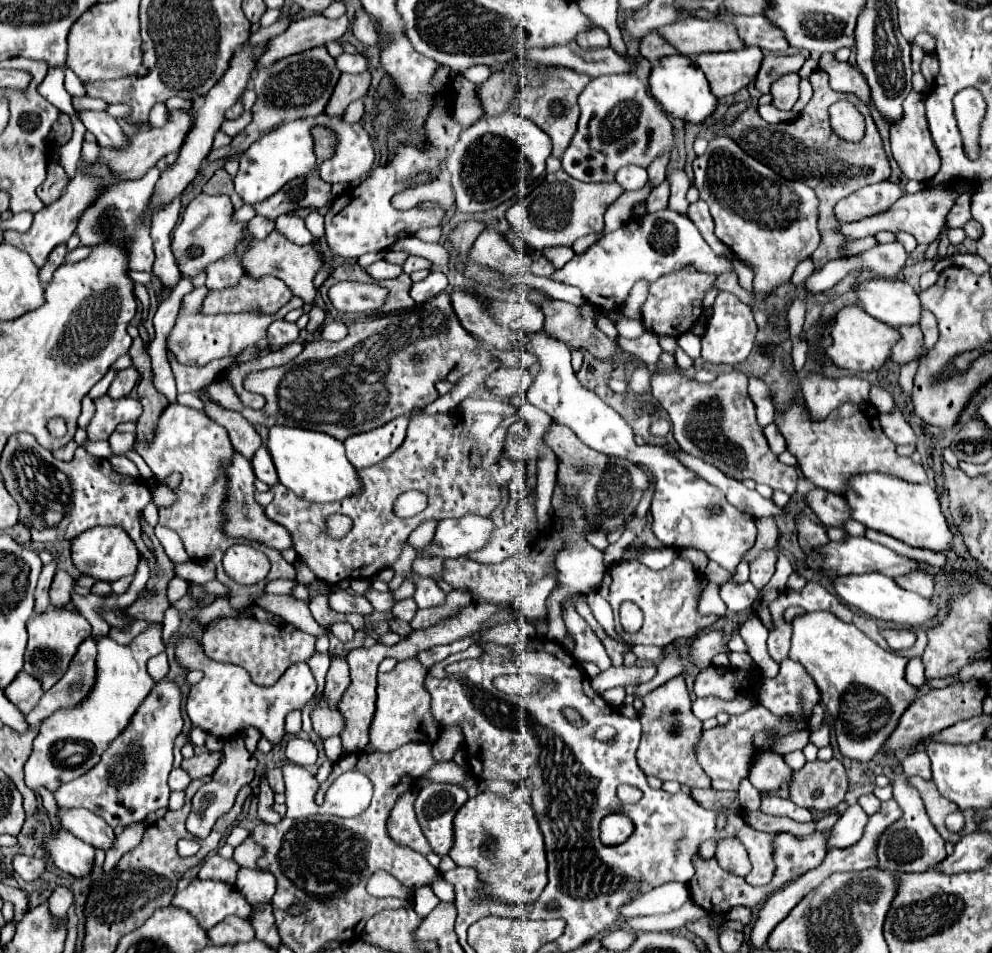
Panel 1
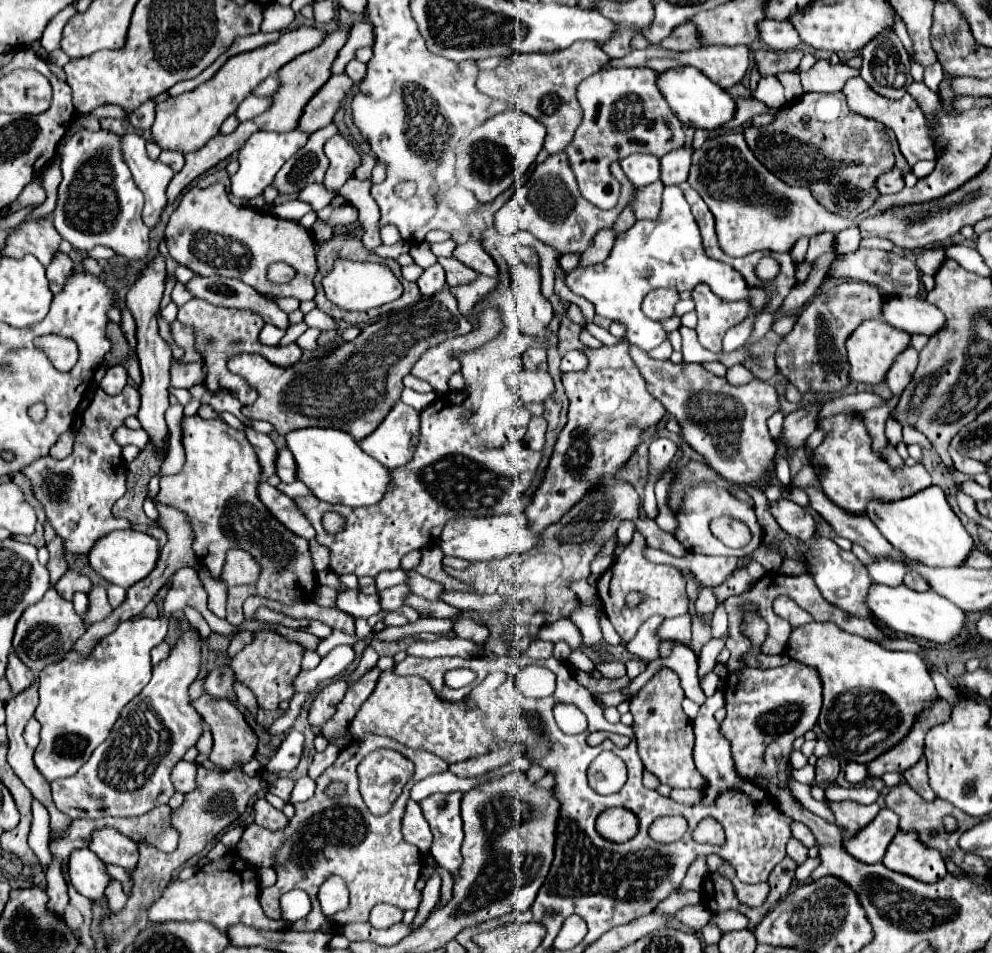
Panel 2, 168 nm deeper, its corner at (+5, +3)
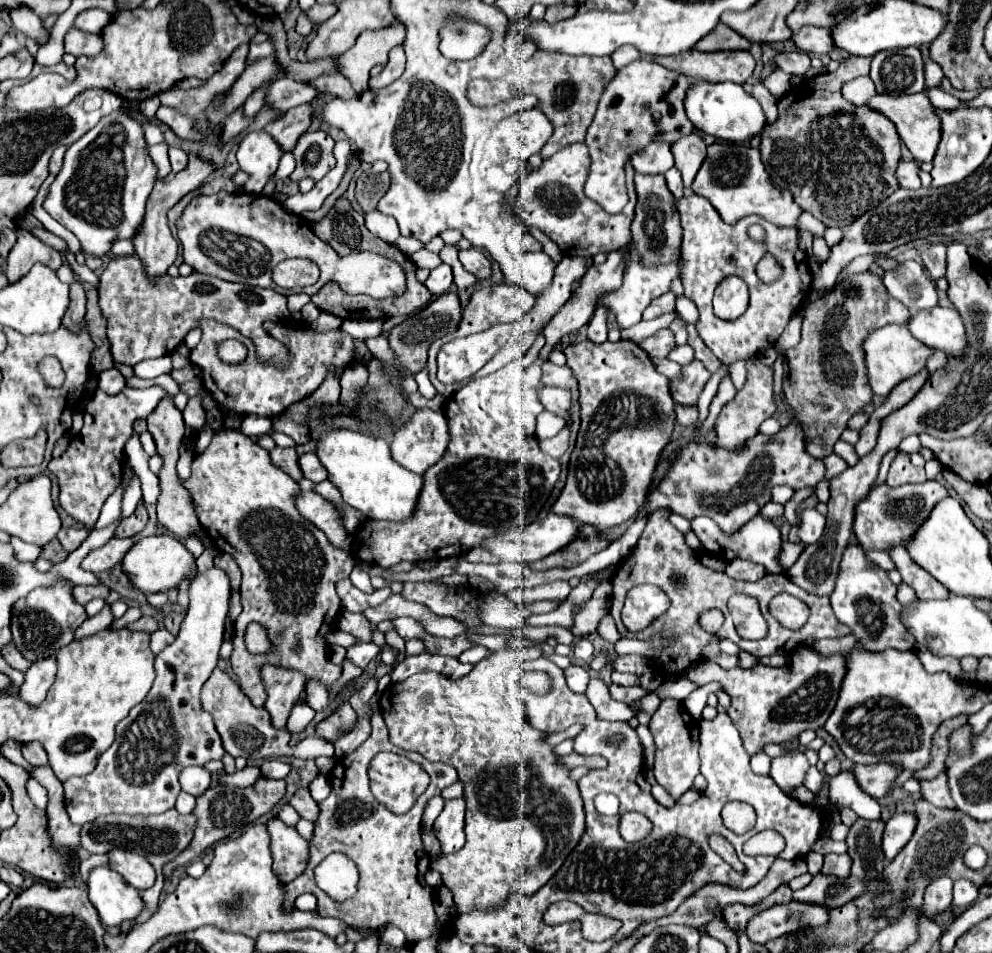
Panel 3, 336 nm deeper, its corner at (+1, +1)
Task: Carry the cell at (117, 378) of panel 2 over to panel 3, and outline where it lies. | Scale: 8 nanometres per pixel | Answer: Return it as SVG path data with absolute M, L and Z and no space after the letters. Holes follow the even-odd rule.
M116 368L104 370L98 374L98 388L106 394L118 394L124 388L124 376Z

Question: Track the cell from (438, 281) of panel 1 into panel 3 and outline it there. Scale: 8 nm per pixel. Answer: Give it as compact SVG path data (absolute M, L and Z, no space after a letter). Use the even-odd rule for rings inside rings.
M442 264L442 266L434 268L424 284L432 292L434 298L440 296L440 294L444 294L444 292L448 292L450 286L452 286L452 270L450 270L450 266Z

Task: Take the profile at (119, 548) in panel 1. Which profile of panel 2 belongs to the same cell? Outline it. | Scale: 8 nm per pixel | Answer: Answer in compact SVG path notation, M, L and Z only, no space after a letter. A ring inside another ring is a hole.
M114 530L108 536L98 538L94 546L88 550L86 558L92 570L100 574L106 582L122 588L130 588L132 584L136 584L136 580L148 576L148 572L154 568L158 560L158 542L152 536L136 530Z

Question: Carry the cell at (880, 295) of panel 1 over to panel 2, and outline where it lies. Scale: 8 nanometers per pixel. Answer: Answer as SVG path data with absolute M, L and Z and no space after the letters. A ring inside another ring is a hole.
M896 296L882 304L882 318L908 334L936 334L944 326L944 314L916 296Z

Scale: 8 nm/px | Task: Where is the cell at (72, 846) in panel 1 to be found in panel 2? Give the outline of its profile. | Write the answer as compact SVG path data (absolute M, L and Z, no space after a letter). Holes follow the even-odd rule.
M78 848L70 854L68 874L72 886L90 900L104 896L104 888L110 882L104 862L88 848Z

